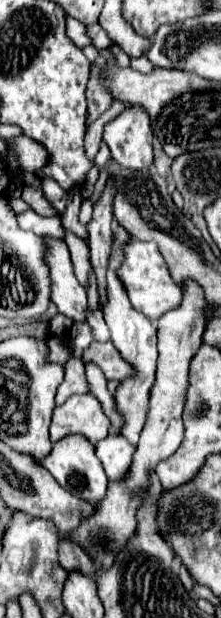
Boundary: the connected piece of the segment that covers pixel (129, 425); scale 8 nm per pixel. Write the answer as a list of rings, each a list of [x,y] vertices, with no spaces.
[[[120,229],[120,233],[114,237],[112,255],[110,255],[110,269],[108,269],[108,303],[104,307],[104,319],[106,319],[106,325],[110,329],[110,339],[112,339],[114,347],[120,351],[124,361],[132,365],[132,375],[126,377],[124,381],[120,381],[120,385],[114,391],[114,403],[116,403],[116,411],[124,419],[124,423],[120,427],[120,435],[126,437],[132,445],[136,445],[140,439],[140,431],[144,427],[144,421],[146,421],[150,389],[152,389],[154,377],[156,377],[158,349],[156,349],[156,327],[148,321],[148,317],[144,317],[142,313],[138,313],[132,307],[132,303],[126,295],[126,289],[116,275],[116,269],[120,267],[120,261],[124,259],[122,249],[128,243],[128,239],[130,239],[130,235],[124,229]]]

